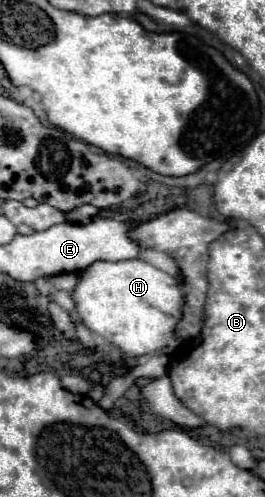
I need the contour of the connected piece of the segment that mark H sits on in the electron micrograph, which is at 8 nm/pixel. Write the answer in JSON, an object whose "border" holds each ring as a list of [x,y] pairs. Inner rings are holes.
{"border":[[[142,259],[94,261],[80,273],[70,295],[78,319],[126,355],[138,357],[158,349],[172,353],[180,345],[174,337],[174,327],[182,317],[180,281]]]}

